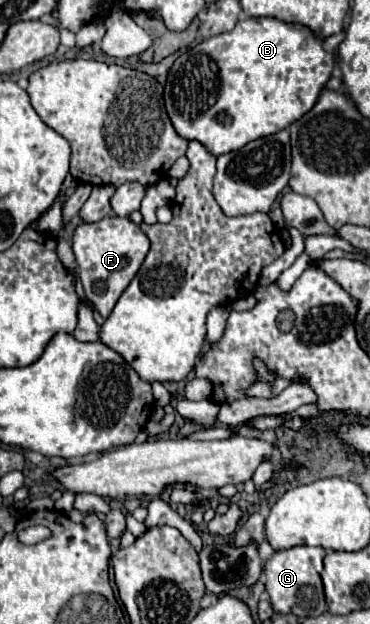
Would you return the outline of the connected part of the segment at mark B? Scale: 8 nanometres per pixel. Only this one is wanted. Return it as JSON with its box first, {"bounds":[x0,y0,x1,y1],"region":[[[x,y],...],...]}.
{"bounds":[164,17,334,155],"region":[[[250,17],[236,23],[228,33],[204,39],[182,53],[170,67],[164,85],[164,107],[176,133],[188,141],[200,141],[208,153],[224,155],[246,143],[278,133],[308,113],[334,69],[334,55],[324,51],[322,39],[310,29],[272,17]]]}

